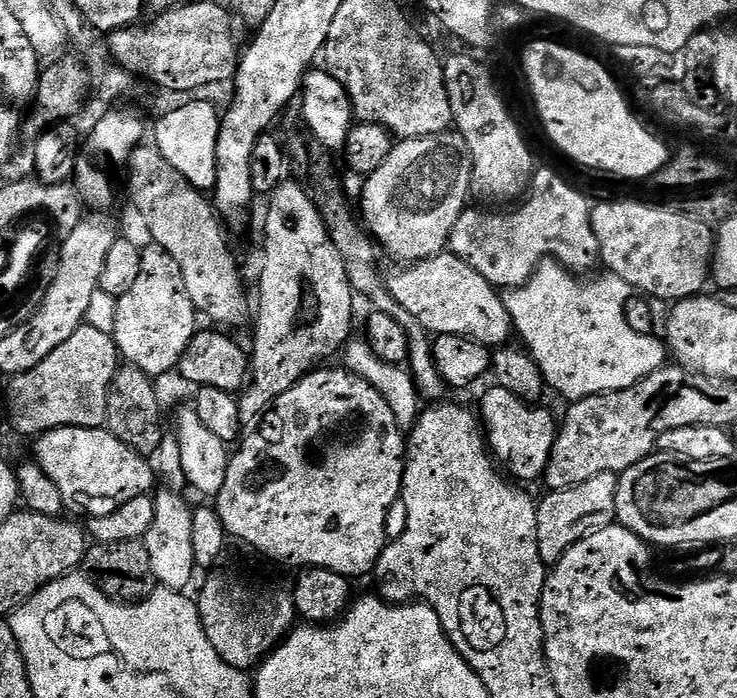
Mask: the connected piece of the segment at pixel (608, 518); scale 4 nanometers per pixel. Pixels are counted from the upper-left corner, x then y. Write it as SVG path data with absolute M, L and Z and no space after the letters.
M607 472L606 474L594 474L590 482L582 482L573 488L566 490L551 491L547 493L544 500L537 503L536 513L538 514L538 550L546 566L557 564L561 560L562 554L577 544L584 536L595 532L600 528L607 528L616 520L618 476L617 473Z

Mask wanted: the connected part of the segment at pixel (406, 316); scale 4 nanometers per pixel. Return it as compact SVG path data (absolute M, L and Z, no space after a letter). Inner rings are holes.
M315 147L312 156L312 172L313 180L318 184L318 188L322 194L323 202L322 214L326 222L327 230L330 234L331 241L337 247L342 257L343 265L346 266L347 280L351 284L352 291L355 295L366 296L368 298L382 298L374 304L375 311L388 314L394 319L398 325L402 326L407 334L408 340L408 369L415 379L416 389L419 390L421 397L428 402L441 401L448 392L447 384L442 379L434 362L432 352L432 340L429 333L421 326L414 314L407 313L394 298L386 292L383 275L380 276L378 266L376 264L376 252L373 241L369 233L361 228L359 221L352 216L346 198L334 178L334 170L332 168L331 156L325 149ZM386 292L386 293L385 293Z

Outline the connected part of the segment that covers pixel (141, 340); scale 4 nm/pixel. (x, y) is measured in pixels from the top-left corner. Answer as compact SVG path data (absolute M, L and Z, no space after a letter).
M149 243L149 248L142 251L142 270L138 270L138 279L126 294L116 297L116 304L111 334L121 357L151 378L175 373L182 354L186 354L186 346L190 346L198 331L198 313L194 302L190 302L180 264L174 262L165 248Z

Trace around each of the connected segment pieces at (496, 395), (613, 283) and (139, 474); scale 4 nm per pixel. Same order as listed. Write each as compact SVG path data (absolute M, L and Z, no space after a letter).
M492 386L478 407L478 415L482 421L482 431L491 455L502 465L503 471L513 481L537 480L543 477L546 466L550 462L550 454L554 450L554 442L558 431L558 420L546 409L535 403L510 394L510 390Z
M547 259L543 264L539 264L535 274L530 277L525 284L517 288L509 288L503 293L504 305L512 319L512 326L517 337L521 336L523 347L534 358L534 362L542 370L544 375L544 383L549 389L552 388L556 392L561 392L565 396L565 401L575 402L577 400L585 400L591 396L597 396L603 392L617 392L618 390L626 390L630 386L634 386L638 382L642 382L650 374L654 374L659 368L665 367L666 361L669 359L670 352L666 347L663 339L649 338L642 334L634 334L634 330L630 330L630 325L626 322L626 302L631 300L634 290L626 282L622 282L622 278L611 274L603 274L597 280L588 280L583 284L583 279L577 278L568 269L563 268L561 264L555 260Z
M107 427L55 428L39 437L35 444L36 463L46 470L50 482L62 490L65 501L72 502L75 496L85 496L88 500L112 500L113 505L118 505L153 491L153 465L148 465L149 461L143 455L120 442Z

